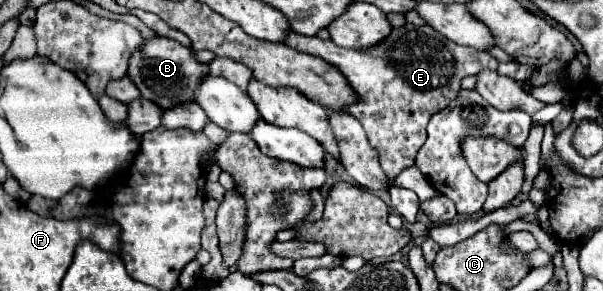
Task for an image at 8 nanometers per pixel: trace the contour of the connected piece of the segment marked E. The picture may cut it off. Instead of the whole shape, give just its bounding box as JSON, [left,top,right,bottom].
[286,24,498,178]

